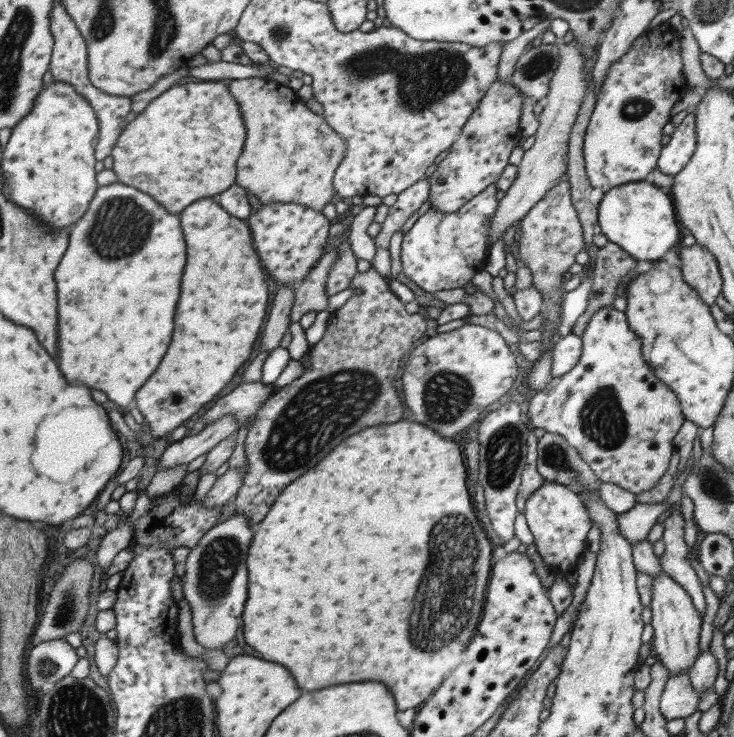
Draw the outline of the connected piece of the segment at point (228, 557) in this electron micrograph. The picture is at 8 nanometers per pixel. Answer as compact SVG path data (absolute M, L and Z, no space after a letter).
M237 512L233 517L214 525L202 538L196 546L193 546L188 553L186 560L186 571L183 577L183 598L190 605L190 614L192 616L192 630L196 642L205 649L221 649L226 646L242 626L242 612L246 604L246 572L236 574L240 570L236 568L246 568L246 554L248 546L252 540L252 527L245 514Z

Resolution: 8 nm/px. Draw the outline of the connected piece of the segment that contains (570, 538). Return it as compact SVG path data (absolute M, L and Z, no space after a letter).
M546 481L530 495L523 514L544 562L555 572L565 575L575 569L587 549L587 534L592 527L592 520L579 494L559 482Z

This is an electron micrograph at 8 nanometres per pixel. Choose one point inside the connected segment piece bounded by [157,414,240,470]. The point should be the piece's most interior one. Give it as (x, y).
(185, 450)

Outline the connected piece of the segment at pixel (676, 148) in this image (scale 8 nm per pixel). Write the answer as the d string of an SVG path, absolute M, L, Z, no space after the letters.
M689 113L674 129L670 136L668 144L664 145L659 160L657 161L657 168L667 177L677 176L686 164L689 164L696 148L696 129L695 129L695 113Z

